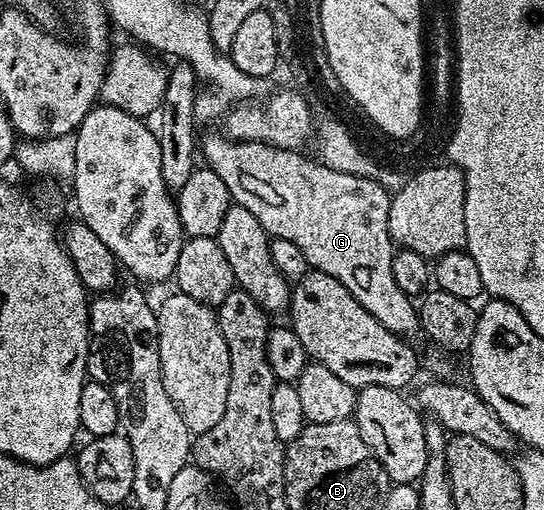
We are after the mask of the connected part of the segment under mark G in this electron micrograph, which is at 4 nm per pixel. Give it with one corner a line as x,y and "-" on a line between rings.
217,132
210,133
205,140
203,137
203,163
212,168
222,182
226,182
226,190
233,201
246,206
246,210
250,210
250,214
262,222
269,237
286,238
296,243
302,254
306,254
309,269
338,278
338,282
342,282
342,286
354,294
358,306
374,314
374,318
378,318
378,322
382,322
382,326
386,326
386,330
394,335
412,338
415,332
421,331
417,305
398,287
398,282
394,282
394,245
388,233
392,196
387,187
370,177
328,169
319,159
312,157
311,160
303,156
305,153
300,150
278,148
275,144
264,144
260,140
233,140

